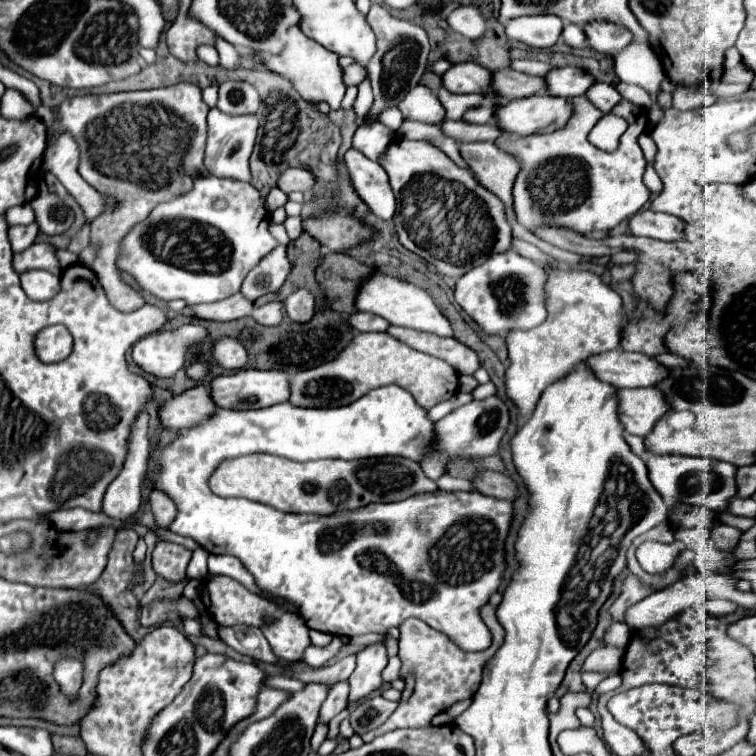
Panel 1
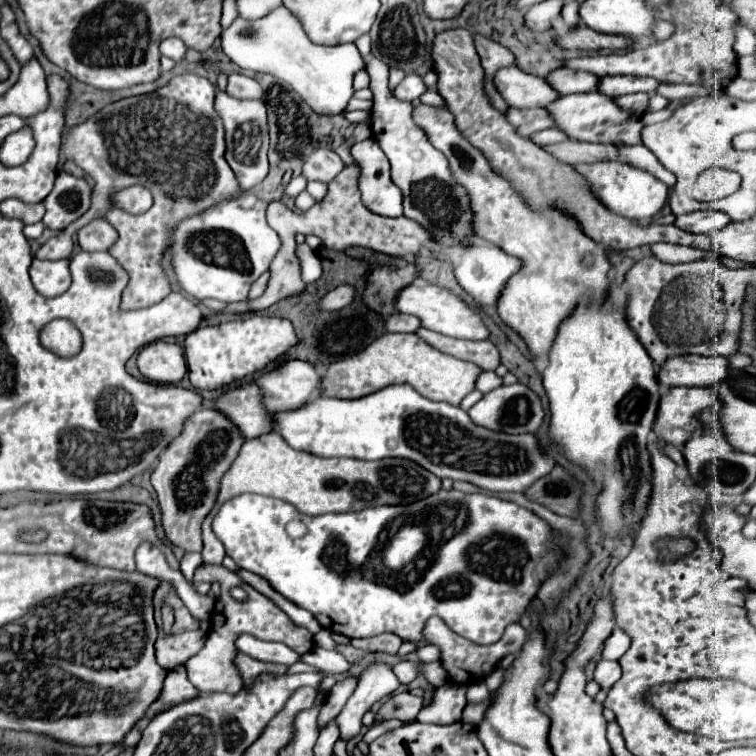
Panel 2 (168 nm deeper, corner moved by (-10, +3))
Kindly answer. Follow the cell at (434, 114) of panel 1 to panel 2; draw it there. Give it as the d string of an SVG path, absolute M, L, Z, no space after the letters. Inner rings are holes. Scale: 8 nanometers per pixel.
M410 73L410 75L406 75L404 77L404 81L396 87L396 91L394 91L394 97L398 97L400 101L416 101L422 93L426 93L428 91L428 87L424 85L424 81L422 81L422 77L420 75L416 75L416 73Z

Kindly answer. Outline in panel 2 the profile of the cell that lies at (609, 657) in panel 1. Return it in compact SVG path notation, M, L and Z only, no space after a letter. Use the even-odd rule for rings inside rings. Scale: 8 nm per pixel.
M600 659L600 661L596 663L594 679L600 683L602 689L610 689L620 677L622 677L622 669L620 669L620 663L618 663L618 661Z

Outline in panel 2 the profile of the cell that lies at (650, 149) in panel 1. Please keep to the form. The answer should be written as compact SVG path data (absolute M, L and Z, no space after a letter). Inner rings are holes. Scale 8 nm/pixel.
M594 91L594 93L580 93L580 95L564 95L554 101L554 105L546 105L546 111L554 119L556 127L564 131L570 139L576 141L590 141L590 143L624 143L624 145L640 145L642 137L642 121L630 117L628 111L620 109L614 99Z

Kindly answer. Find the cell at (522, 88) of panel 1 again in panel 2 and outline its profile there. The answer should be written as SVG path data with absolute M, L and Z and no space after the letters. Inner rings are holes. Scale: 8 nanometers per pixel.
M556 69L556 73L550 73L550 77L546 77L546 81L550 81L550 85L554 85L554 89L558 89L558 93L568 95L568 93L588 93L588 91L596 91L598 85L598 77L586 71L572 71L572 69Z

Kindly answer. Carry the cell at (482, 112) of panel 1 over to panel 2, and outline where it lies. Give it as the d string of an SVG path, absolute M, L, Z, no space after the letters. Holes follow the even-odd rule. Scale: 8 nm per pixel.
M510 107L504 117L514 125L514 129L518 129L518 133L522 133L522 137L540 131L540 129L548 129L554 127L550 115L546 109L516 109Z

